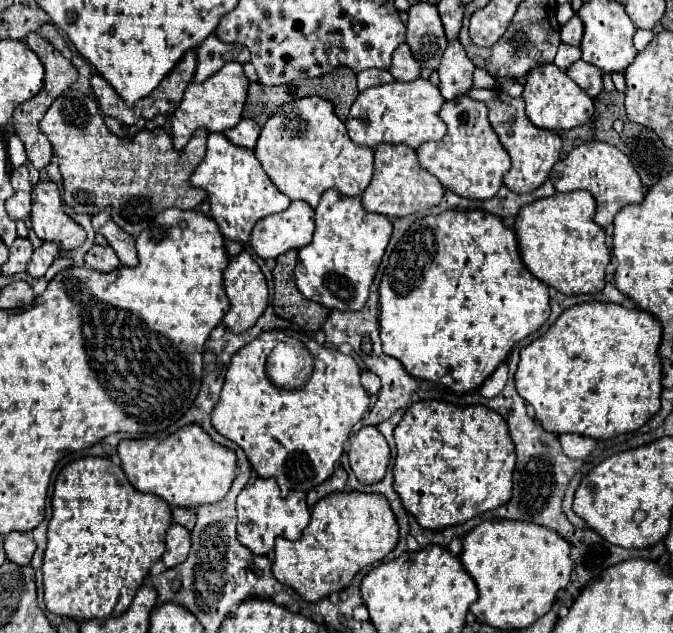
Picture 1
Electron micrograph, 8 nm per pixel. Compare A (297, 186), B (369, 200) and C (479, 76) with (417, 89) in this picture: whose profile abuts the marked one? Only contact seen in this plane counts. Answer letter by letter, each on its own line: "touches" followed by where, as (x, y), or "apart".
A: touches (353, 140)
B: touches (396, 143)
C: apart

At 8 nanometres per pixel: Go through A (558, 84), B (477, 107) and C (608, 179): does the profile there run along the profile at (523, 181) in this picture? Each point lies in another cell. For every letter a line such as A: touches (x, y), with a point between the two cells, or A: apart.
A: touches (531, 121)
B: touches (495, 132)
C: touches (553, 166)

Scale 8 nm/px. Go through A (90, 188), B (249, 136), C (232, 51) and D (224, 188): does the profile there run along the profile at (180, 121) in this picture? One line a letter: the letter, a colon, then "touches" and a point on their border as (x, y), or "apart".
A: touches (173, 145)
B: touches (233, 126)
C: touches (217, 72)
D: touches (216, 132)

